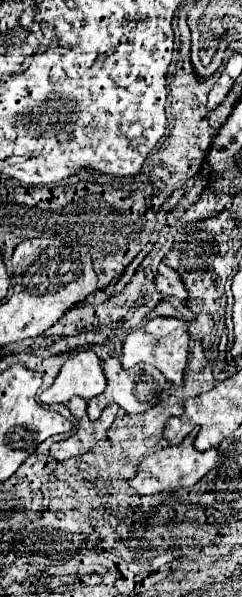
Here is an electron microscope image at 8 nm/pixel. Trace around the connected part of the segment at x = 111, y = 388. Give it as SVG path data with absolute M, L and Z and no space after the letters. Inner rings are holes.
M116 356L104 360L102 370L104 370L108 386L106 386L106 390L100 396L88 400L88 416L90 416L90 420L96 420L108 404L118 404L122 410L126 410L126 414L144 412L144 410L152 408L156 404L160 392L170 386L168 380L164 378L164 374L160 370L156 370L156 368L152 368L148 364L140 364L140 366L134 366L130 370L124 370L122 364L120 364L120 360Z

